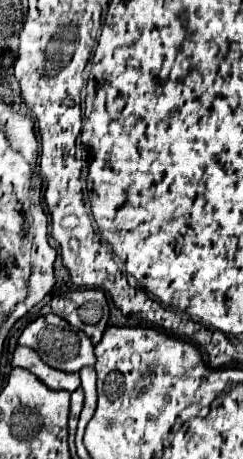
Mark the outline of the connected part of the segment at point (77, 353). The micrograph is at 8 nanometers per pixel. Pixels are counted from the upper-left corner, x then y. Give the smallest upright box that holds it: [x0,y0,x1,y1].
[19,314,95,372]

